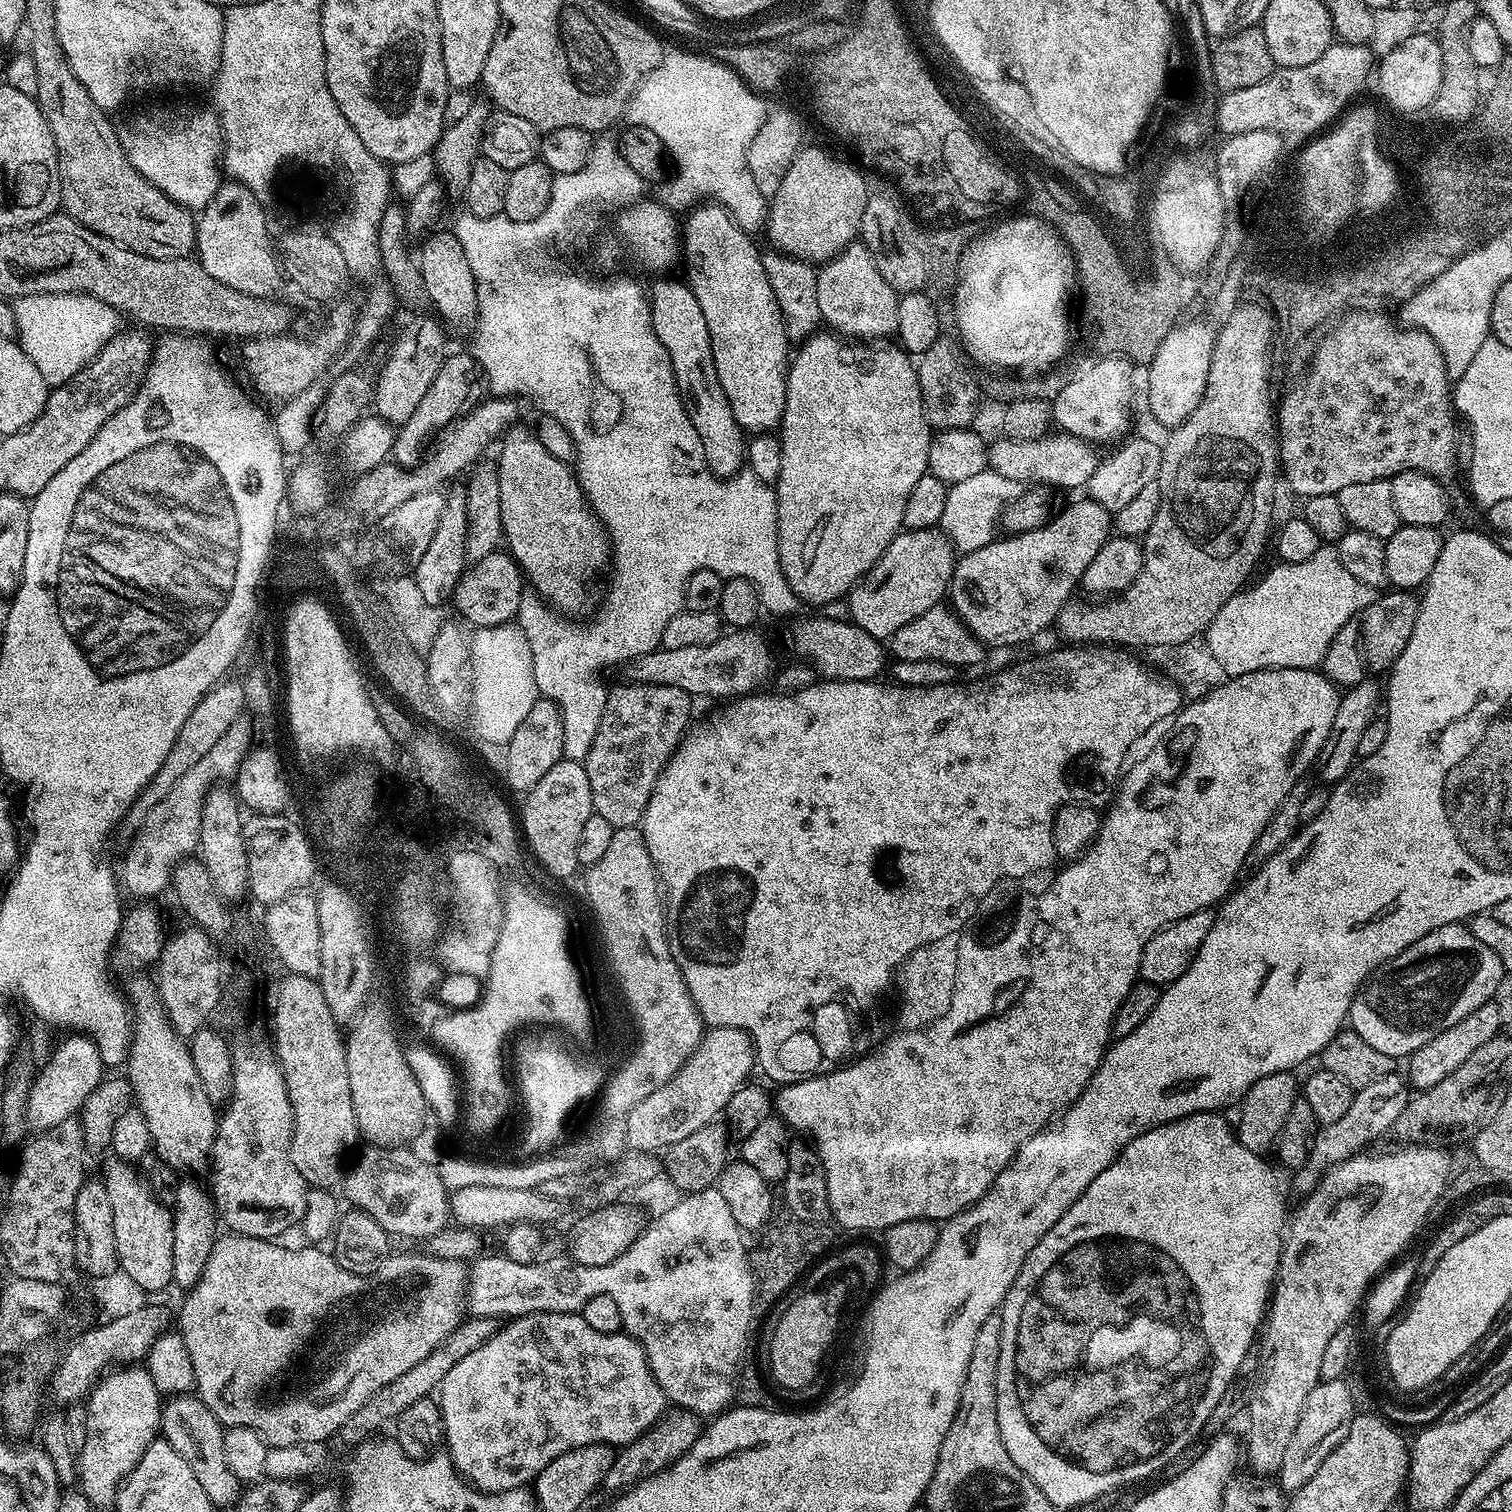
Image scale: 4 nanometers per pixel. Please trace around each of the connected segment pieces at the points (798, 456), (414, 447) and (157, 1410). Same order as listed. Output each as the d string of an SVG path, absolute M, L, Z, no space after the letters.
M813 334L799 345L800 353L791 357L786 382L786 406L780 419L778 435L782 446L782 470L776 479L776 533L778 534L778 558L782 574L790 584L790 590L805 605L823 606L835 600L844 600L856 587L858 581L882 558L886 546L903 529L903 510L907 499L918 480L928 471L928 455L934 429L924 413L924 403L920 397L918 374L913 357L899 346L893 348L855 348L855 343L845 342L839 335Z
M449 351L444 357L442 366L438 366L438 374L434 374L434 382L422 397L422 402L414 409L414 414L406 423L395 429L396 440L392 443L391 459L404 468L412 468L429 455L434 442L440 437L440 432L450 426L460 416L466 416L471 408L475 408L485 399L484 384L486 377L482 366L476 361L471 351Z
M128 1366L105 1375L87 1397L86 1407L86 1444L78 1457L78 1488L92 1503L93 1509L111 1509L116 1503L120 1485L136 1469L136 1463L142 1458L142 1454L146 1454L152 1441L157 1439L160 1432L162 1397L147 1370L140 1366Z

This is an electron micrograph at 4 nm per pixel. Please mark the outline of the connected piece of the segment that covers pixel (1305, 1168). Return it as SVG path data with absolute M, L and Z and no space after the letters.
M1393 1074L1386 1078L1378 1078L1378 1082L1370 1082L1370 1086L1359 1089L1350 1102L1350 1110L1338 1122L1323 1125L1314 1138L1314 1146L1310 1150L1310 1158L1301 1168L1295 1169L1292 1184L1301 1194L1308 1194L1323 1179L1329 1168L1346 1162L1351 1156L1361 1155L1371 1140L1384 1136L1395 1129L1398 1114L1406 1110L1410 1099L1410 1088L1405 1077Z

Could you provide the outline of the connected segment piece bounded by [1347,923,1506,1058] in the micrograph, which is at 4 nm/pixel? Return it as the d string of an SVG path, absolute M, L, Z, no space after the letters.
M1463 923L1438 926L1438 930L1430 930L1430 934L1418 938L1414 946L1383 964L1365 980L1364 987L1352 999L1347 1023L1351 1031L1374 1046L1374 1050L1393 1058L1407 1058L1426 1046L1434 1034L1442 1034L1442 1030L1454 1026L1454 1022L1462 1022L1462 1018L1478 1010L1478 1006L1489 1003L1504 979L1506 973L1502 962L1498 962L1498 954L1494 954L1490 946L1478 942Z

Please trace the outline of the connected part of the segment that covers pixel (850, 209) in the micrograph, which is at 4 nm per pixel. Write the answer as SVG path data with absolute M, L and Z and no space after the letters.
M801 147L796 153L790 170L786 170L786 178L782 178L782 186L770 197L766 233L773 249L786 256L794 256L797 260L806 260L813 266L823 265L833 260L843 248L857 239L860 231L862 210L870 195L864 176L852 164L823 152L820 148Z

